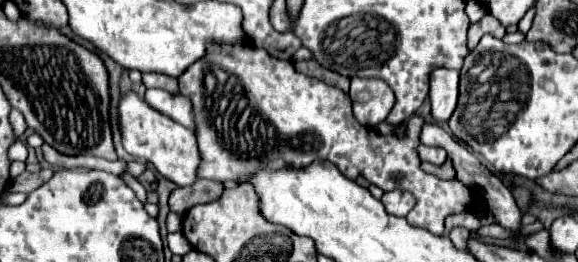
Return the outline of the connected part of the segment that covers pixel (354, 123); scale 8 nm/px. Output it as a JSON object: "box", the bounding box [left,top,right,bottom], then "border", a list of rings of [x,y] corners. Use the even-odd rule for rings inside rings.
{"box":[180,44,476,234],"border":[[[246,44],[246,46],[210,46],[208,50],[208,56],[194,62],[194,66],[190,66],[180,78],[180,94],[186,96],[190,102],[192,102],[192,110],[194,110],[194,126],[196,126],[196,138],[198,138],[198,148],[200,148],[200,154],[202,154],[202,166],[198,170],[200,178],[210,178],[210,180],[218,180],[218,182],[226,182],[226,180],[236,180],[236,182],[246,182],[252,174],[256,174],[258,170],[282,170],[286,166],[290,168],[306,168],[308,164],[312,164],[314,160],[328,160],[332,164],[338,166],[338,170],[348,176],[348,178],[356,178],[358,174],[364,176],[370,184],[376,184],[378,188],[382,190],[402,190],[402,192],[410,192],[414,198],[416,198],[416,206],[410,210],[410,214],[406,216],[406,220],[412,224],[412,226],[420,226],[432,234],[442,234],[444,232],[444,218],[448,214],[456,214],[456,212],[462,212],[470,206],[476,206],[476,198],[474,198],[474,190],[464,186],[458,178],[452,178],[452,180],[440,180],[436,176],[430,176],[426,174],[422,168],[420,168],[420,158],[418,158],[418,152],[416,148],[420,146],[420,130],[422,130],[422,118],[420,116],[412,116],[412,120],[408,120],[408,126],[406,126],[406,132],[404,136],[382,136],[378,134],[374,128],[364,128],[362,124],[358,124],[358,120],[354,118],[352,114],[352,100],[350,96],[336,88],[336,86],[328,86],[316,78],[310,78],[310,76],[304,76],[300,72],[294,70],[292,62],[286,62],[286,60],[278,60],[278,58],[270,58],[270,54],[266,54],[266,50],[258,50],[254,48],[252,44]],[[212,66],[224,70],[226,74],[212,74]],[[248,106],[252,106],[252,110],[256,114],[248,114]]]}

